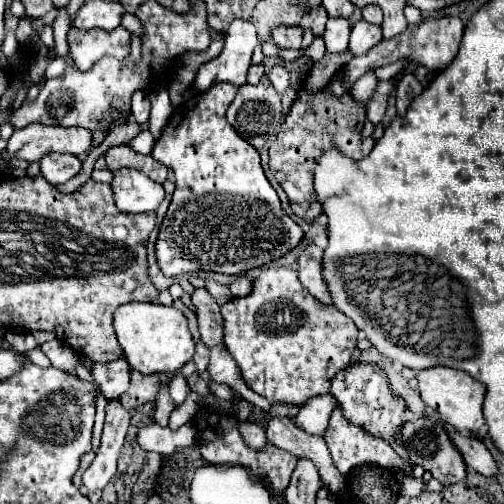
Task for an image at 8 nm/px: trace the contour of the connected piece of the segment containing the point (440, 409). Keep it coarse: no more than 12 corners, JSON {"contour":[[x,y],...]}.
{"contour":[[452,368],[418,372],[424,404],[458,432],[484,426],[486,390]]}

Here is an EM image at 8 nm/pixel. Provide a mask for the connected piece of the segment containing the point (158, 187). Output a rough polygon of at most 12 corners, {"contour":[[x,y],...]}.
{"contour":[[134,168],[112,172],[120,212],[152,212],[162,184]]}

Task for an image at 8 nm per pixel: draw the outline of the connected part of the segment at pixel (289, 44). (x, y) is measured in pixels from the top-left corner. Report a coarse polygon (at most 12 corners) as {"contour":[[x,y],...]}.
{"contour":[[276,26],[272,42],[280,48],[300,50],[300,26]]}

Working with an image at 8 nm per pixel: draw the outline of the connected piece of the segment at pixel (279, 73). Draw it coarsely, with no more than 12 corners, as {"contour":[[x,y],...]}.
{"contour":[[272,66],[270,82],[282,94],[286,90],[288,72],[284,66]]}

